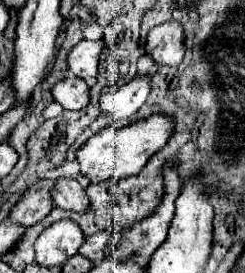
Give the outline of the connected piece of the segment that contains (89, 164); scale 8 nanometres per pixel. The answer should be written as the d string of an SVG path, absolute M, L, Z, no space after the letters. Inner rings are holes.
M153 115L145 121L135 121L121 129L107 127L95 133L87 143L83 143L75 151L77 163L81 165L81 175L89 179L91 185L107 179L123 179L129 175L137 175L145 167L149 157L169 141L171 131L173 131L173 117L161 117L161 115Z

